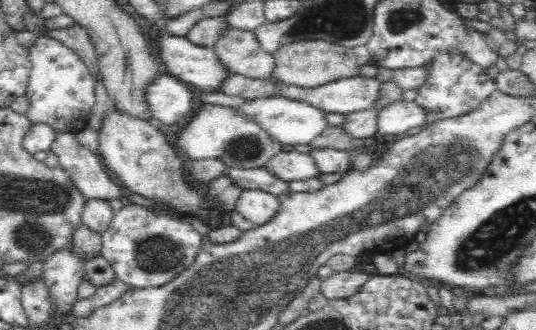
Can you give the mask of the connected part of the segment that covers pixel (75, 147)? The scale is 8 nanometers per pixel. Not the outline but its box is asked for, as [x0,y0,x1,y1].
[51,132,124,203]

